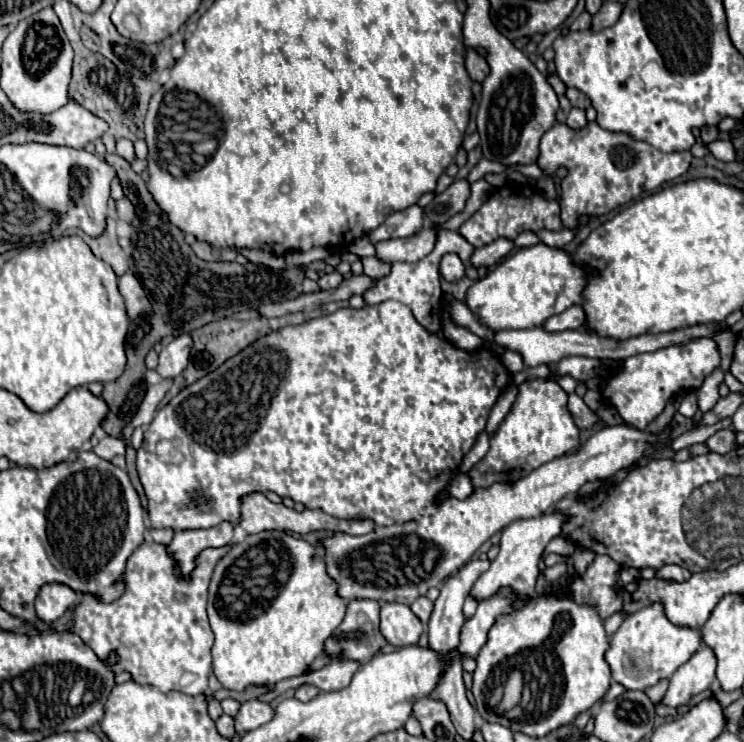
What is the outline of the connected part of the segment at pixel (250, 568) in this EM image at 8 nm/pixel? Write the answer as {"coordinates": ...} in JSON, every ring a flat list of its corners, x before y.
{"coordinates":[[262,531,244,541,216,563,208,591,208,619,216,635,212,647,214,675,226,689,242,691,248,685,274,685,288,677,298,677,324,653,328,635,342,623,348,601,336,595,336,583,324,567,324,557,314,545,284,531]]}

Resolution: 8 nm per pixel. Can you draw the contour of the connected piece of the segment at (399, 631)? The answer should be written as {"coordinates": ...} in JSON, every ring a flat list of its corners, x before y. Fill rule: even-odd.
{"coordinates":[[382,603,380,611,380,633,394,647,406,647,418,643,424,625,412,613,408,605,402,603]]}

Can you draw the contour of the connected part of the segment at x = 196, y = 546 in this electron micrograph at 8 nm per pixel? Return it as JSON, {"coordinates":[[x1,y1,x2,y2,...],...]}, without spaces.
{"coordinates":[[220,523,212,529,196,529,196,531,180,531,174,535,172,543,168,545,168,555,174,559,174,567,178,579,190,579,192,571,196,569,196,559,200,551,208,547,226,547,232,543,232,525]]}

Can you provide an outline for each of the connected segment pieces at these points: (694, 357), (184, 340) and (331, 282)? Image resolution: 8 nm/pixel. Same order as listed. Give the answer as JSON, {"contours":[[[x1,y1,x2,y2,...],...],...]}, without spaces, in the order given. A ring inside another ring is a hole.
{"contours":[[[692,339,692,343,680,343,680,347,662,347,660,351,632,355,632,359,622,361,620,373,614,373,604,381,602,397,618,411,624,423,644,429,664,411,674,395,696,391,718,365,720,355,712,339]],[[182,333,178,337,174,337,160,353,160,361,158,361,158,369,156,373,164,379,174,379,178,377,184,367,188,365,190,359,190,351,192,351,192,337,188,333]],[[332,271,332,273,322,275,322,277,320,277,320,281,318,281,318,285,320,285,322,289,336,289,336,287,338,287,342,281,344,281,344,277,342,277,340,273]]]}

